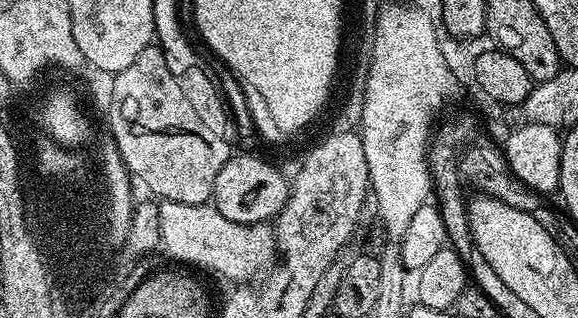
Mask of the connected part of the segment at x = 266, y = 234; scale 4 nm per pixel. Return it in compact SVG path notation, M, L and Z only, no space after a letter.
M162 201L159 209L159 239L161 248L166 249L170 257L178 261L187 261L190 265L203 265L214 273L234 281L230 283L246 283L257 269L265 270L273 266L276 261L276 233L269 224L247 225L245 223L232 223L232 219L224 219L220 211L213 204L189 205L175 201Z

